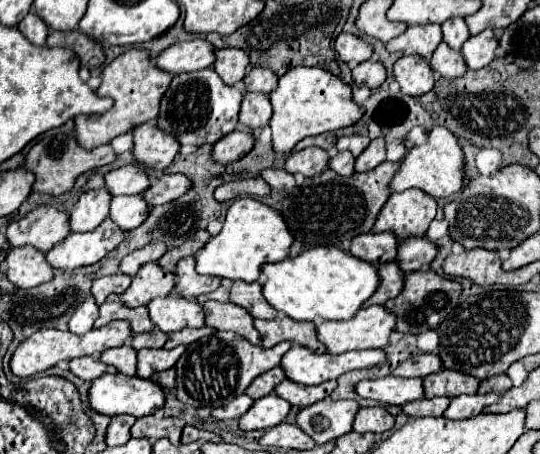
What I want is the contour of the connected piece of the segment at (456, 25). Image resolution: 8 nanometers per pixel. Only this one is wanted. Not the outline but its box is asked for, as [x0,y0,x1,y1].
[442,17,470,49]

